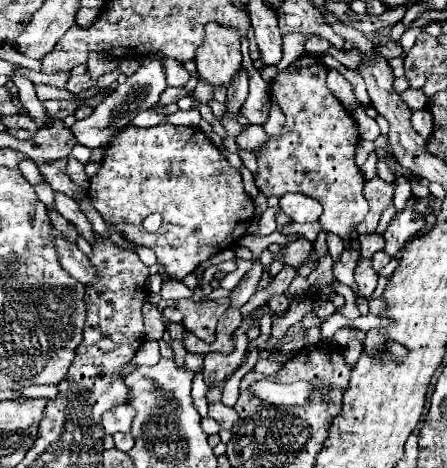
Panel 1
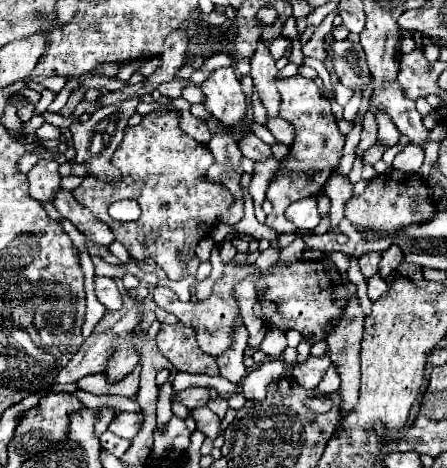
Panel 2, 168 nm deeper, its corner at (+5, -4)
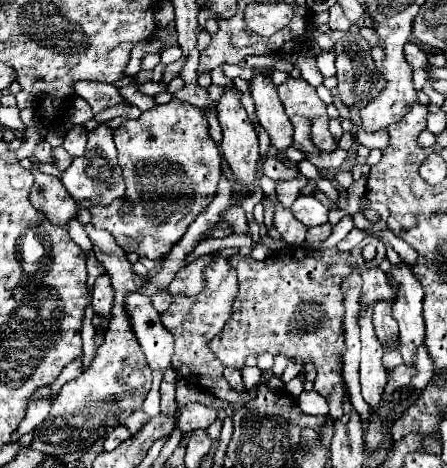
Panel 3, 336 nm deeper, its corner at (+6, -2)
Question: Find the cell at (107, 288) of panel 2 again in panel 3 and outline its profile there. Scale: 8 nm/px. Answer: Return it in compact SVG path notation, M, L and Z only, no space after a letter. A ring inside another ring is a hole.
M129 294L127 310L151 372L167 372L171 368L173 356L173 334L165 330L161 314L153 308L149 296L143 294Z

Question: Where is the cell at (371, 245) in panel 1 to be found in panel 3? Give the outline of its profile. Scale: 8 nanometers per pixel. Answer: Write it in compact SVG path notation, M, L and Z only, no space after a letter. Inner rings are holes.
M363 268L361 270L361 278L363 278L363 290L361 290L361 312L371 310L375 306L375 302L385 300L389 304L393 304L395 298L395 290L389 284L385 272L381 268Z

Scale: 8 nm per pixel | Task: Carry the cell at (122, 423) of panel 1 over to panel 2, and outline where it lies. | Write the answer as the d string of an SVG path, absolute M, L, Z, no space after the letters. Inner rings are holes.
M120 412L108 426L120 438L134 438L142 426L142 414L138 412Z

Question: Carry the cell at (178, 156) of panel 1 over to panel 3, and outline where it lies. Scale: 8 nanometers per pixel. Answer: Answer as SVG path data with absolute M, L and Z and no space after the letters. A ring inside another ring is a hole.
M175 98L169 104L159 104L153 110L143 112L137 120L125 120L115 130L115 146L127 184L125 198L133 204L133 210L121 216L119 202L113 202L107 208L95 206L91 210L93 226L109 230L125 252L137 252L149 260L161 260L171 252L171 248L185 234L187 226L209 206L217 194L217 184L221 178L221 154L217 144L209 138L209 122L197 106Z

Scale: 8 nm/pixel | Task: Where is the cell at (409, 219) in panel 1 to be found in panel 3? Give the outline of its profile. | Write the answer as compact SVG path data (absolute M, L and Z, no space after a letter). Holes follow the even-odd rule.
M399 266L391 270L389 282L401 284L397 292L397 300L393 304L393 318L399 324L399 342L405 366L413 366L413 356L417 348L425 340L425 322L421 316L421 302L423 302L423 288L417 278L411 274L409 266Z

